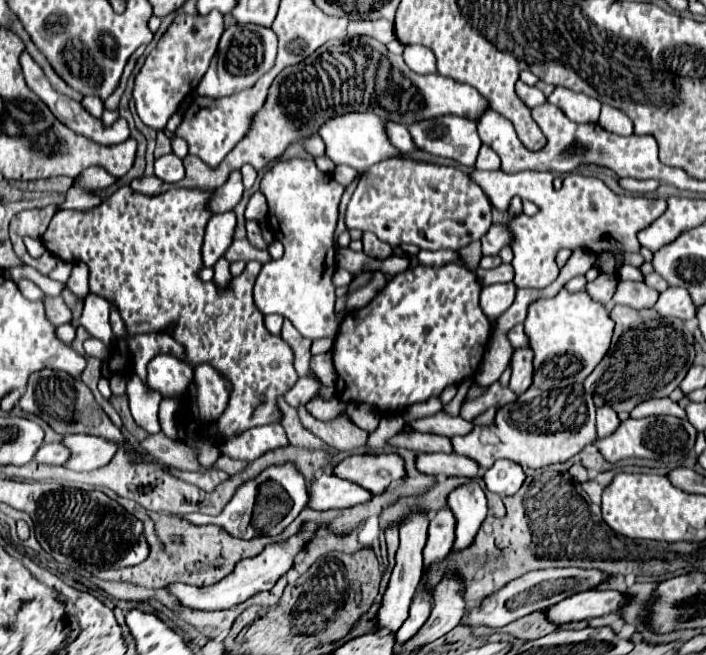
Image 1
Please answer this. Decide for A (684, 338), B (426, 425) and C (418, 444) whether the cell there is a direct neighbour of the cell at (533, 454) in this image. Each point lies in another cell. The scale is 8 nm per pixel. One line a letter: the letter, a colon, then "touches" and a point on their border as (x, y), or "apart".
A: touches (590, 395)
B: touches (464, 434)
C: touches (451, 445)

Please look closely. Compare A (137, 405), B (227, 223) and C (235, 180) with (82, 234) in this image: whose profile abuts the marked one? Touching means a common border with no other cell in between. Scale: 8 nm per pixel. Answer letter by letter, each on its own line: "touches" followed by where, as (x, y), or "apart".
A: touches (156, 390)
B: touches (202, 241)
C: touches (206, 205)

